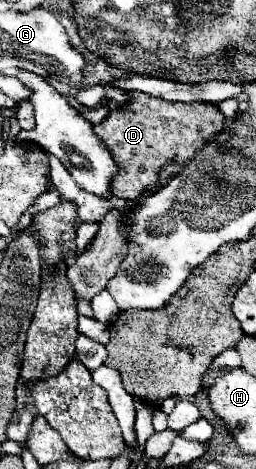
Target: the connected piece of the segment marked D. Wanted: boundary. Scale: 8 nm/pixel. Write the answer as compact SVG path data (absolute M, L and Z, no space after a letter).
M130 91L130 97L132 101L128 105L110 111L110 115L100 125L94 125L96 135L104 139L104 143L108 145L108 149L112 151L114 159L122 169L120 175L114 177L112 181L112 193L120 199L134 199L144 189L154 187L158 183L158 171L168 161L176 159L180 165L184 165L186 159L190 159L196 153L196 149L200 149L214 133L222 131L224 125L224 115L216 109L214 103L170 103L160 97L144 95L140 91Z

